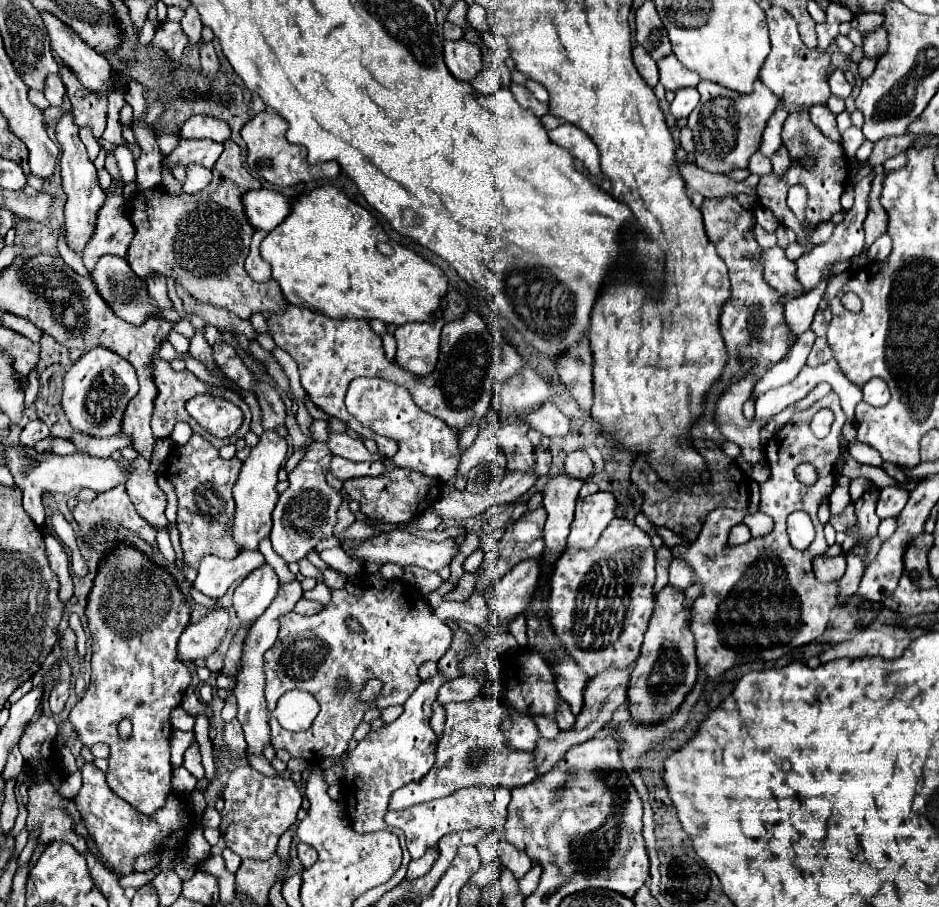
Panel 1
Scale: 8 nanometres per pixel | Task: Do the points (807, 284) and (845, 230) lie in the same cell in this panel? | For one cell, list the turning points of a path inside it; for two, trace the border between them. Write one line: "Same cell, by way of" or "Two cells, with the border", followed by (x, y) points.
Same cell, by way of (821, 256)

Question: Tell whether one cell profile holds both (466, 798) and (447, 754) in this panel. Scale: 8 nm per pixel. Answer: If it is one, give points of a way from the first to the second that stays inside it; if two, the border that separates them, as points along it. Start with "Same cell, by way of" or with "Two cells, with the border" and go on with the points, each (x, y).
Two cells, with the border (411, 807), (433, 801), (434, 799), (447, 797), (463, 788), (473, 788), (475, 786), (496, 788), (504, 786), (511, 790)

